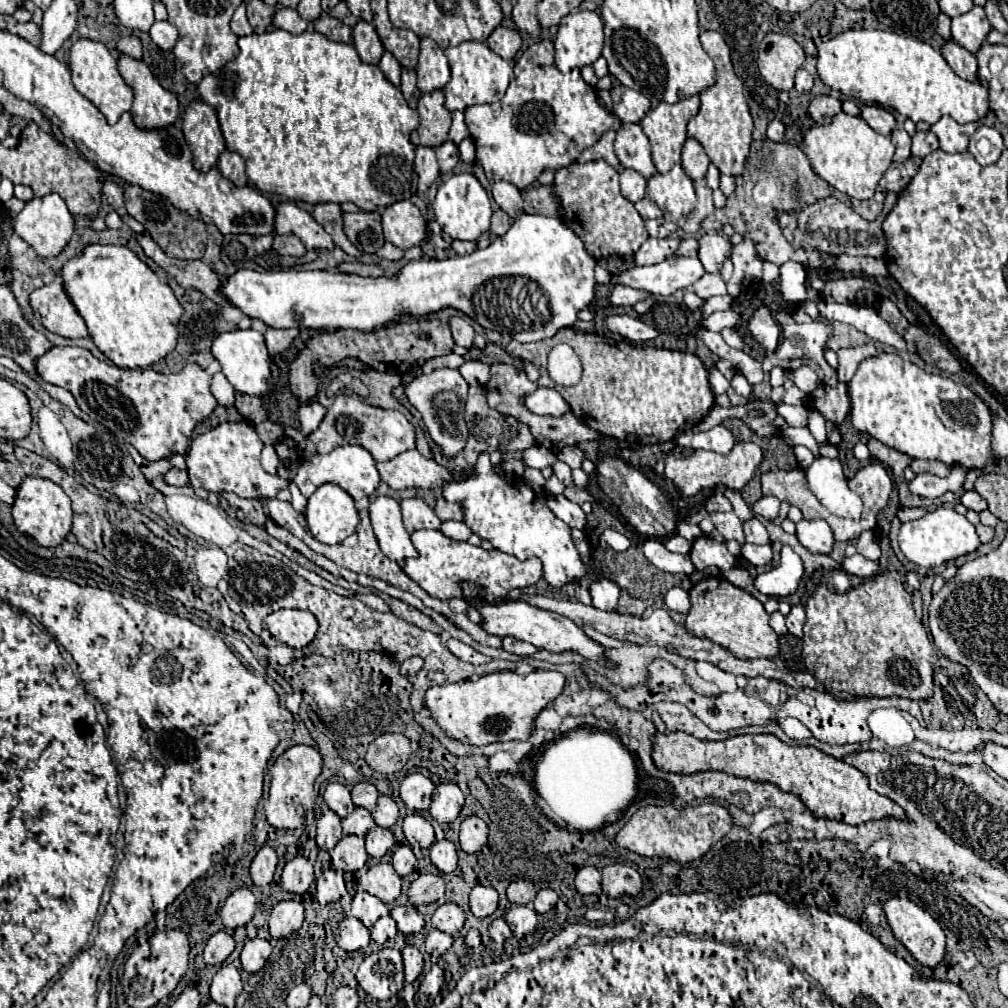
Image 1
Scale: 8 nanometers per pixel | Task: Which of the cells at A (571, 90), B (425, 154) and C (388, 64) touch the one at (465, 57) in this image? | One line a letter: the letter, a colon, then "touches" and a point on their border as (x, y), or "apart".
A: touches (501, 97)
B: apart
C: apart

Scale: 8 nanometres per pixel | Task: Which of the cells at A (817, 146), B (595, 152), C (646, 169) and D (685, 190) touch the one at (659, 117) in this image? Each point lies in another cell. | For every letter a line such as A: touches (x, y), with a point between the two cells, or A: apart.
A: apart
B: apart
C: touches (650, 147)
D: touches (668, 170)

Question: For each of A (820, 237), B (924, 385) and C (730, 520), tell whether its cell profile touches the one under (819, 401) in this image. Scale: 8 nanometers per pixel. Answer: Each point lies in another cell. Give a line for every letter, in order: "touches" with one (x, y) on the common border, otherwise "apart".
A: apart
B: touches (849, 398)
C: apart

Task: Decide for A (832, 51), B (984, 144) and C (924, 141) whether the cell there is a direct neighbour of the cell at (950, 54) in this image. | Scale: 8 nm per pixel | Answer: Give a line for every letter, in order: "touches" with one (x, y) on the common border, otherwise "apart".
A: touches (954, 71)
B: apart
C: apart

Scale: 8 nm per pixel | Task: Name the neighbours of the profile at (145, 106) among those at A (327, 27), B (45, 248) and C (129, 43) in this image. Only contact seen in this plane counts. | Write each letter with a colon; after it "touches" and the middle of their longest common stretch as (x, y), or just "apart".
A: apart
B: apart
C: touches (130, 57)

